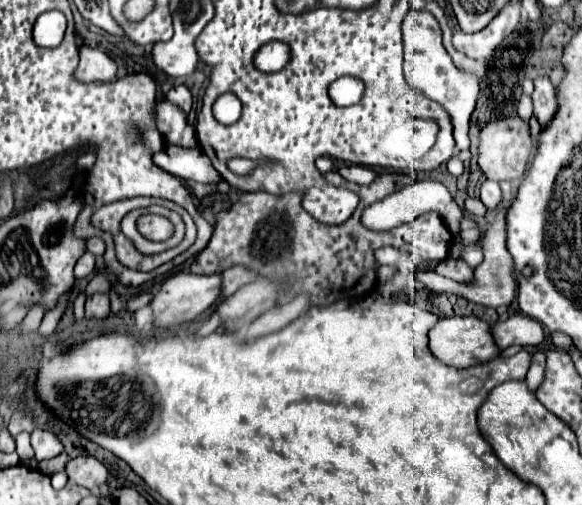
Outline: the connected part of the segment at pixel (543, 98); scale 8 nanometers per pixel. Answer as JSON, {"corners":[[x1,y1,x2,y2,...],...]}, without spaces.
{"corners":[[537,77,535,79,535,91,531,97,533,97,533,115,539,121,541,129,545,129,557,113,555,87,551,85,551,81,547,77]]}

